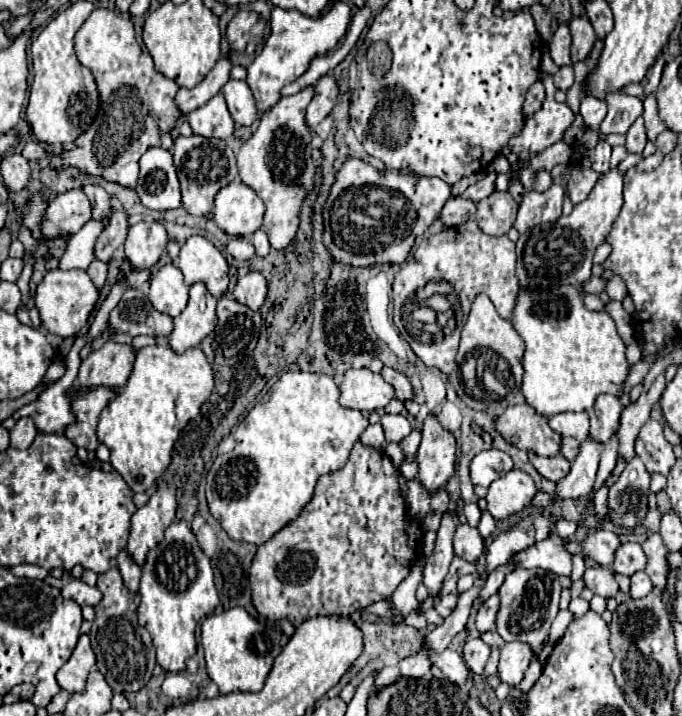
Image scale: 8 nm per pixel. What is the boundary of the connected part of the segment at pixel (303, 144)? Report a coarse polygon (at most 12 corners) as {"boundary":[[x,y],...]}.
{"boundary":[[312,87],[282,97],[238,151],[274,249],[314,189]]}

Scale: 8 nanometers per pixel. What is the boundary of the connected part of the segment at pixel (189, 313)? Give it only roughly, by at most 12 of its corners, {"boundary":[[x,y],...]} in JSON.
{"boundary":[[204,283],[190,287],[186,309],[172,319],[174,353],[198,347],[216,325],[216,303]]}

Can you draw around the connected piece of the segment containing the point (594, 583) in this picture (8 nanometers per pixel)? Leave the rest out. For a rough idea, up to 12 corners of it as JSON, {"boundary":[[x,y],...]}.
{"boundary":[[606,567],[586,569],[584,585],[592,593],[614,597],[618,585]]}

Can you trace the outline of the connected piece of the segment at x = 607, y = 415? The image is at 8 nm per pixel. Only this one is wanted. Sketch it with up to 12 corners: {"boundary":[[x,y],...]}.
{"boundary":[[600,395],[590,415],[590,437],[602,445],[620,427],[622,405]]}

